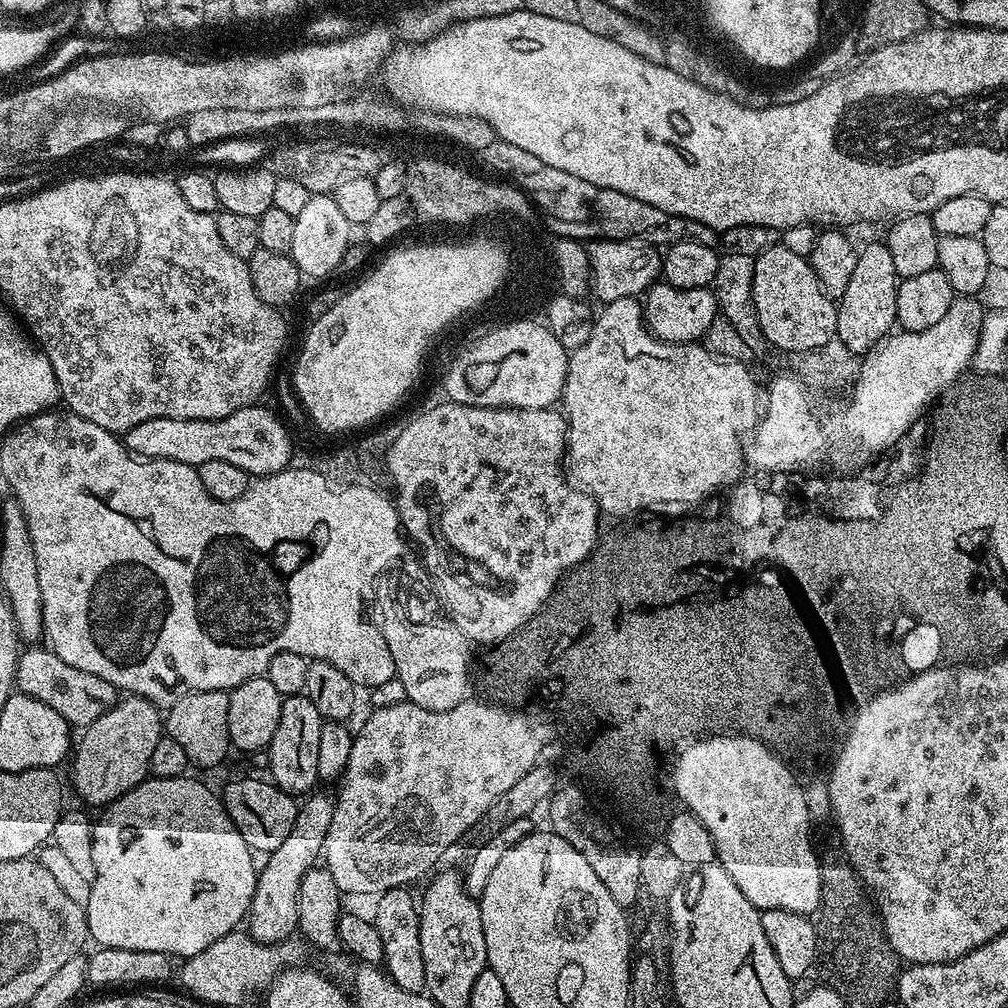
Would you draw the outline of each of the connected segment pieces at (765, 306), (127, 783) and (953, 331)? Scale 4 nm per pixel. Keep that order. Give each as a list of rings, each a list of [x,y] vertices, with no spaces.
[[[783,243],[775,244],[770,250],[754,259],[754,286],[752,301],[762,326],[762,334],[773,349],[781,348],[784,354],[810,351],[835,341],[836,309],[833,297],[827,296],[812,270],[811,263],[805,257],[793,254],[784,248]]]
[[[131,694],[117,699],[115,708],[111,708],[102,718],[88,725],[79,733],[80,745],[75,745],[74,755],[71,757],[72,784],[76,792],[88,804],[104,804],[111,806],[115,800],[120,800],[130,791],[137,788],[142,781],[149,779],[150,754],[154,754],[154,746],[158,746],[162,735],[162,712],[157,705],[140,696]]]
[[[962,294],[955,297],[951,308],[937,326],[930,326],[929,330],[922,332],[906,332],[903,330],[889,333],[884,336],[874,347],[868,349],[866,366],[860,370],[860,384],[852,406],[852,420],[856,424],[856,430],[862,430],[864,426],[864,444],[870,448],[878,448],[892,438],[897,439],[898,432],[905,433],[913,425],[914,419],[922,410],[924,402],[932,404],[936,397],[945,389],[951,387],[969,369],[964,362],[964,356],[968,356],[968,348],[976,348],[979,330],[982,330],[985,305],[980,305],[976,298]]]

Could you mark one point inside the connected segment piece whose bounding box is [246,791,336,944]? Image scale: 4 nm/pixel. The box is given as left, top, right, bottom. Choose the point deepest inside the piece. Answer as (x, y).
(272, 918)

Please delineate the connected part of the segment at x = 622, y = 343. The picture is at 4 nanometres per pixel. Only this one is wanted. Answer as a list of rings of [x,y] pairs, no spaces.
[[[634,296],[609,300],[603,305],[600,317],[591,321],[588,337],[578,350],[574,350],[568,357],[568,373],[564,383],[562,397],[562,415],[568,426],[568,442],[566,445],[566,468],[575,483],[592,488],[604,504],[612,512],[624,512],[640,505],[649,504],[655,508],[680,507],[681,501],[694,500],[702,496],[708,488],[716,487],[726,480],[732,480],[740,471],[740,443],[741,433],[752,425],[753,399],[758,394],[758,388],[752,381],[752,376],[745,365],[735,364],[732,360],[722,360],[711,356],[699,343],[671,344],[655,336],[648,325],[644,323],[644,309],[641,301]]]

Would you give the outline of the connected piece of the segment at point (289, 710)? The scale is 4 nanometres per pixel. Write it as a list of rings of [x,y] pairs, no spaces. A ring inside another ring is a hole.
[[[306,694],[283,697],[282,714],[278,718],[278,730],[274,730],[274,738],[268,743],[266,749],[269,772],[267,775],[271,783],[281,788],[283,792],[308,794],[317,787],[315,784],[318,784],[320,780],[318,742],[324,721],[324,717],[318,714],[318,706],[314,706],[314,702]]]

